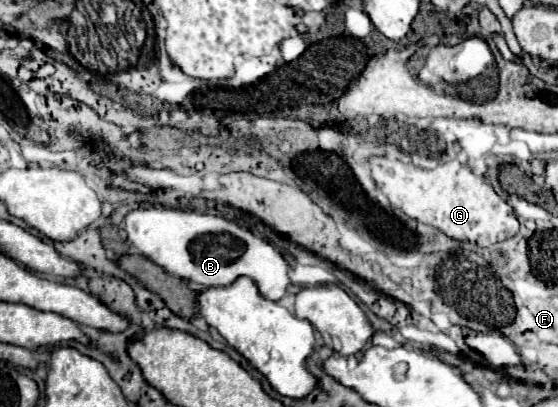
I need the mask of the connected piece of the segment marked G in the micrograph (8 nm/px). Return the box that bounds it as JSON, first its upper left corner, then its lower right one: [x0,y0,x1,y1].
[369,155,519,247]

